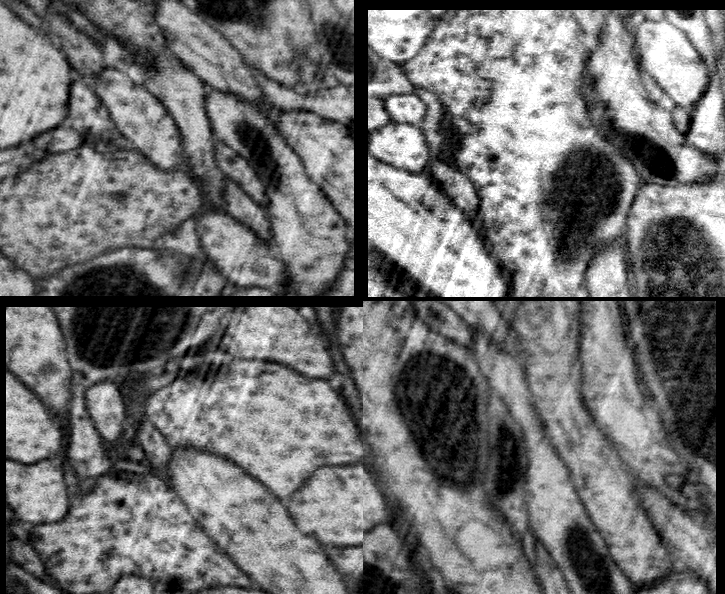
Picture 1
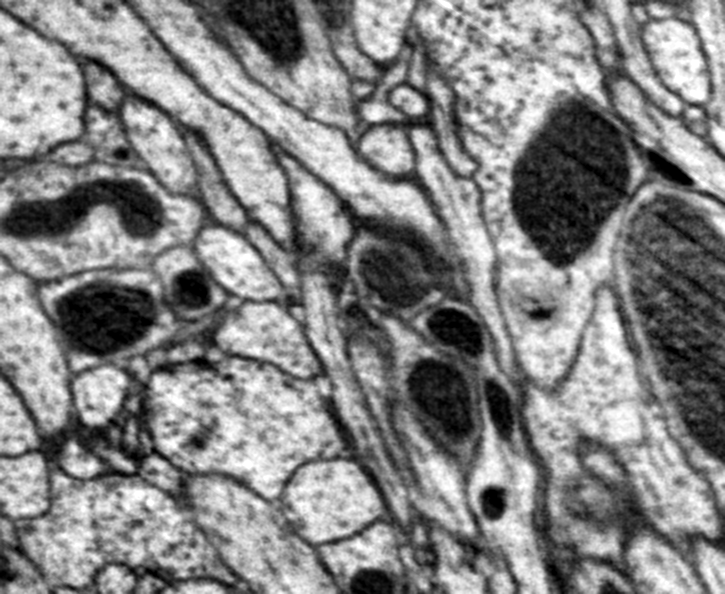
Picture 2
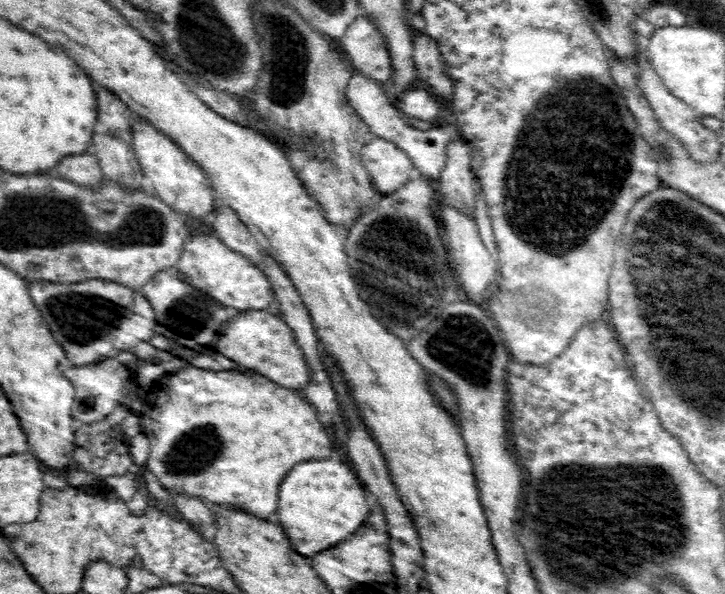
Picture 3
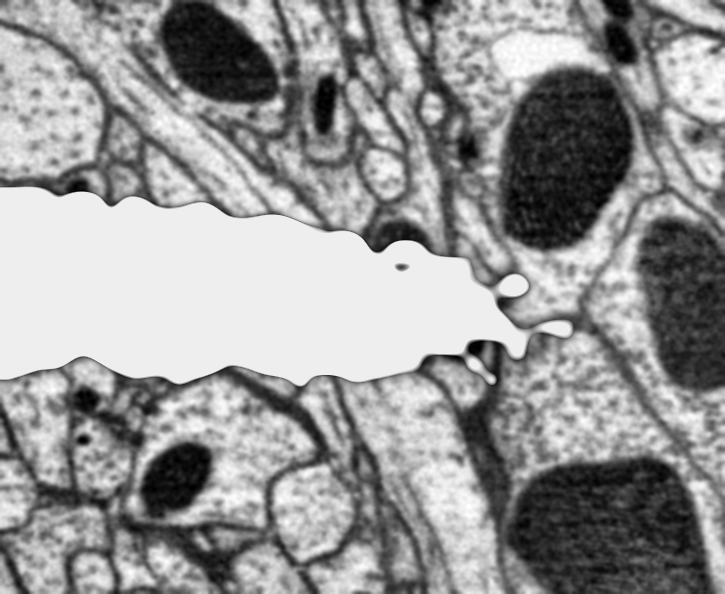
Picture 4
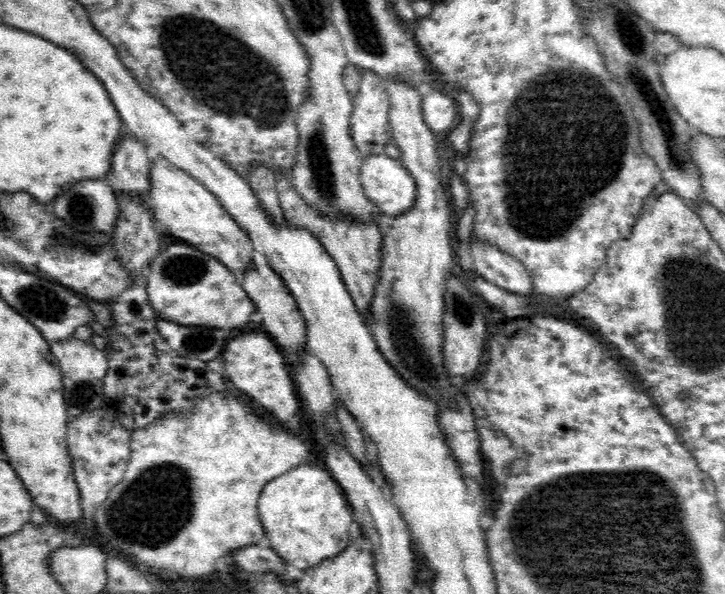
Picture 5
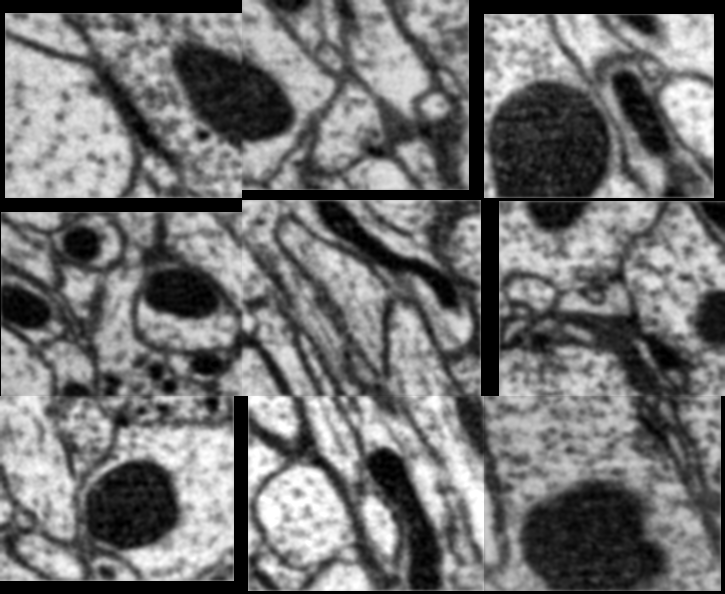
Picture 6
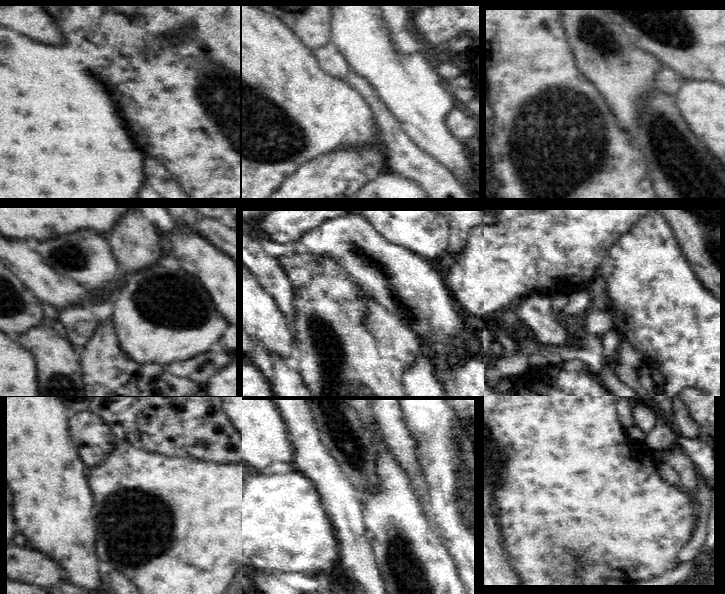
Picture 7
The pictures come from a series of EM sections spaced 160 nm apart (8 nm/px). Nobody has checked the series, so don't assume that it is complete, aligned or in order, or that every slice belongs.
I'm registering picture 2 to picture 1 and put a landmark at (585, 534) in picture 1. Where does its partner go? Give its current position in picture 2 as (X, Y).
(594, 530)

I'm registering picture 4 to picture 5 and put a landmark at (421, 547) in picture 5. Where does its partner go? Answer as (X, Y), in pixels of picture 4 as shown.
(421, 547)

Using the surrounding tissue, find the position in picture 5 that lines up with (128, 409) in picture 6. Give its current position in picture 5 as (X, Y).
(136, 422)

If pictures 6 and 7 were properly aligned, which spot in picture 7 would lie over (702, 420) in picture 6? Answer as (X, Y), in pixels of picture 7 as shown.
(694, 415)

